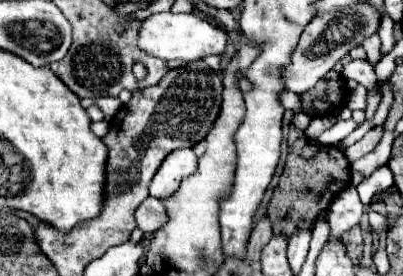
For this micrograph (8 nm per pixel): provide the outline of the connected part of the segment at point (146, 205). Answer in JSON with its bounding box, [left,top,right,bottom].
[135,197,167,235]

